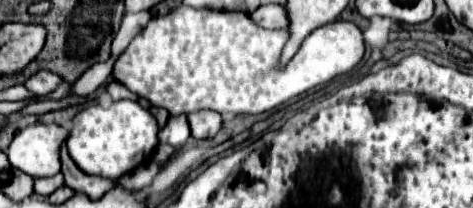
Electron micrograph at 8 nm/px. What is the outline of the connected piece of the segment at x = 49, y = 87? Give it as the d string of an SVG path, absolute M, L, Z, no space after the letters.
M41 71L41 73L33 75L31 79L27 79L27 81L25 81L25 87L27 87L29 91L33 91L35 95L45 97L45 95L53 93L53 91L59 87L59 83L61 83L61 77L59 77L59 75L53 75L53 73L49 73L49 71Z

